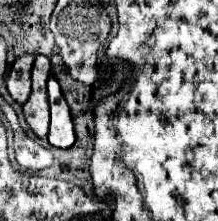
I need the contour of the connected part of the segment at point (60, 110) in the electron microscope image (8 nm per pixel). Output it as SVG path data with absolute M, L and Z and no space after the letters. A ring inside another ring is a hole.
M50 78L48 82L48 96L50 96L50 118L52 118L48 142L56 148L70 148L76 142L74 122L72 122L70 106L66 104L56 78Z

